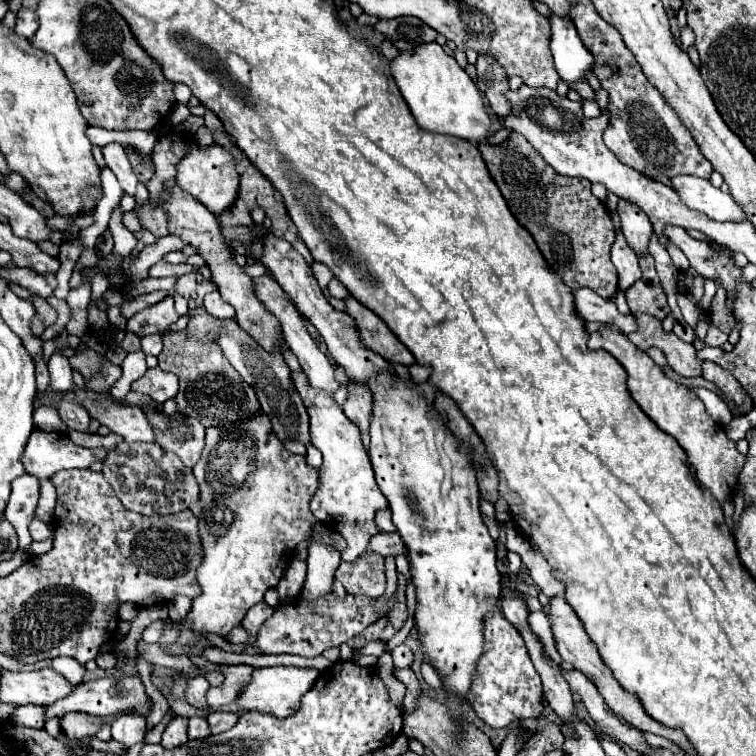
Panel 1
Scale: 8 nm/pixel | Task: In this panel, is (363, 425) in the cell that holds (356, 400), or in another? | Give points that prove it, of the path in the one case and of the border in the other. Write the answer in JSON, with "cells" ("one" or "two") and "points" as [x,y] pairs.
{"cells":"one","points":[[359,413]]}

